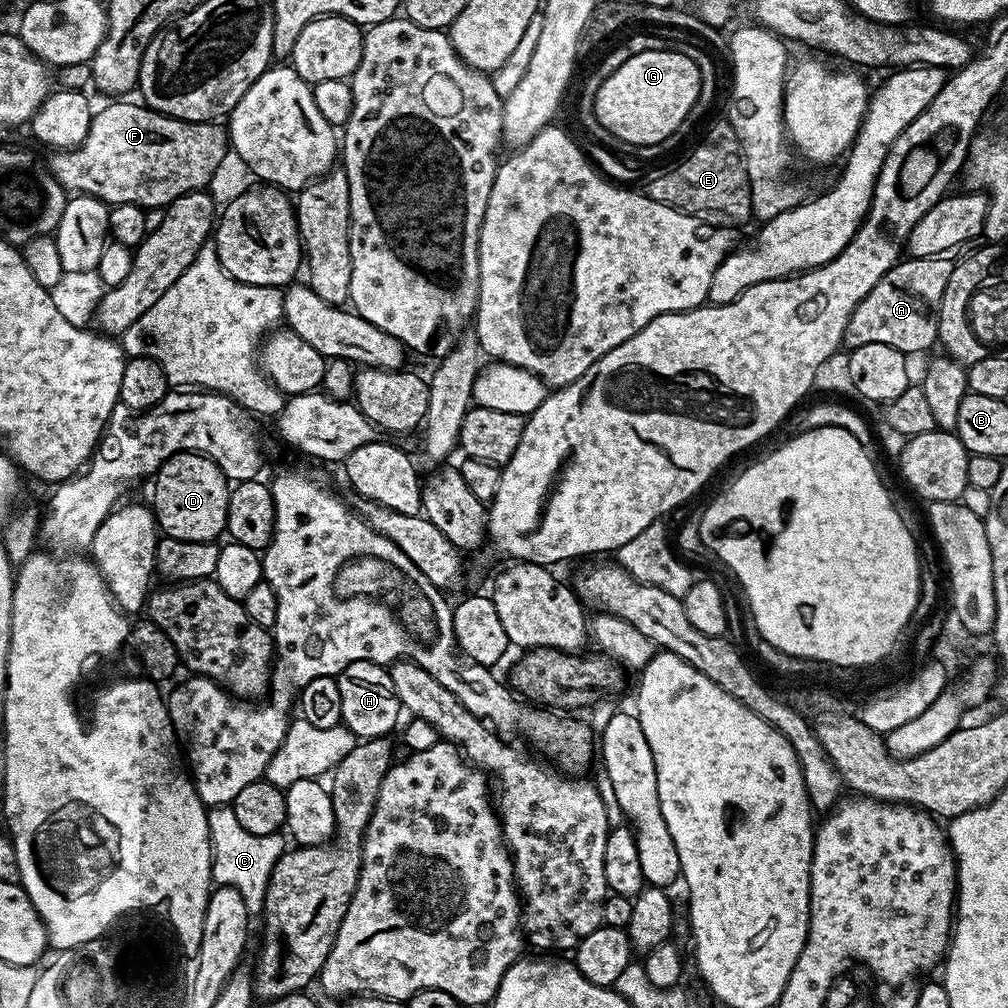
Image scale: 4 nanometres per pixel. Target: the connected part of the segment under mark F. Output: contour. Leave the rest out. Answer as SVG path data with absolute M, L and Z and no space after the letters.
M108 102L104 109L97 111L93 115L90 122L90 130L86 134L86 138L82 138L82 142L77 148L69 148L67 150L56 150L51 153L50 167L54 178L69 193L83 194L85 196L96 196L103 200L105 204L111 206L113 204L138 204L141 208L147 210L149 208L165 209L168 205L173 204L178 198L182 198L182 194L190 194L207 189L211 176L218 168L218 164L222 162L223 156L230 151L230 141L227 131L219 123L209 122L206 124L189 124L187 120L176 120L172 116L167 116L161 112L155 112L153 108L145 106L143 103L137 104L120 104L124 102Z

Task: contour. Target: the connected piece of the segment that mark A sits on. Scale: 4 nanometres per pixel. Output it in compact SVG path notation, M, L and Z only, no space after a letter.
M948 254L901 259L872 286L870 294L858 302L854 314L848 318L843 333L847 347L854 349L870 346L870 342L882 342L886 346L894 346L894 350L913 354L926 351L931 344L935 345L938 306L942 302L942 293L946 291L946 281L950 279L950 270L954 270L955 265L956 260Z

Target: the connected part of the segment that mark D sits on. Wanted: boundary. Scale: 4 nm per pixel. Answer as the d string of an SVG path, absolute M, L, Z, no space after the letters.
M180 452L176 456L171 456L156 473L154 483L156 483L156 493L153 494L151 503L154 505L156 523L163 535L186 542L219 541L220 535L222 537L225 535L228 527L230 482L210 457L199 456L197 452Z

